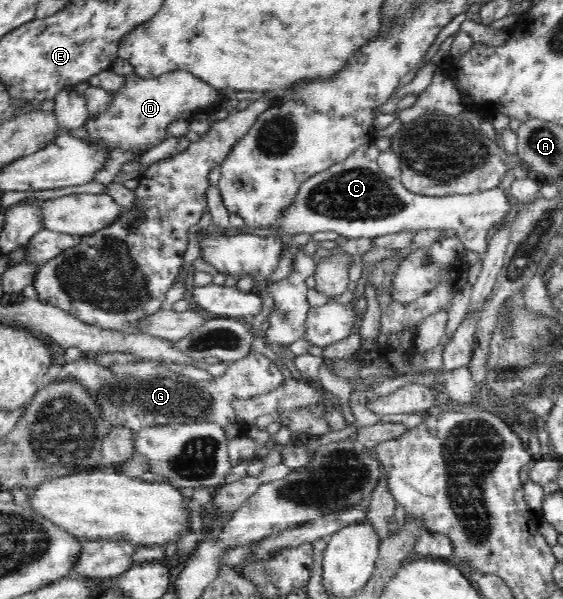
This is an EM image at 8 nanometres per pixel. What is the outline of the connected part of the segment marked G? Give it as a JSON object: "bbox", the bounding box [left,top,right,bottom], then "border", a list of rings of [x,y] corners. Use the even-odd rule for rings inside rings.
{"bbox":[55,351,284,438],"border":[[[251,351],[245,358],[237,360],[229,365],[226,372],[213,380],[196,381],[184,374],[177,374],[169,370],[165,364],[158,364],[153,359],[140,359],[136,362],[127,364],[101,365],[95,361],[95,355],[84,355],[79,360],[65,361],[65,366],[61,372],[55,376],[58,382],[74,382],[82,386],[93,398],[95,405],[99,407],[101,418],[109,429],[115,426],[124,426],[131,432],[138,433],[139,430],[147,426],[165,426],[173,423],[192,423],[192,422],[218,422],[225,427],[227,436],[233,438],[248,428],[247,423],[241,422],[235,413],[231,402],[234,398],[251,398],[270,390],[277,389],[284,381],[283,375],[279,372],[275,364],[267,357],[259,355],[258,352]]]}

